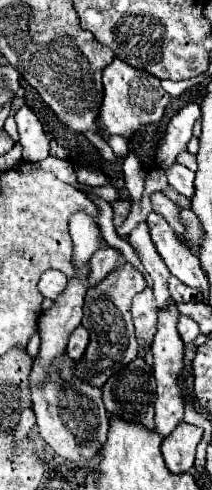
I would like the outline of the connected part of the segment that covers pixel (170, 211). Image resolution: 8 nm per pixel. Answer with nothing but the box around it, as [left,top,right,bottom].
[150,192,184,236]

